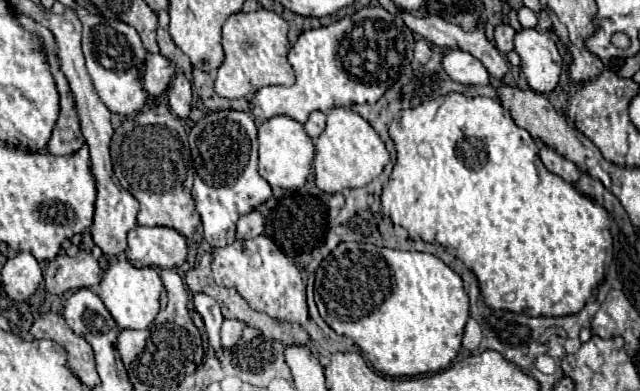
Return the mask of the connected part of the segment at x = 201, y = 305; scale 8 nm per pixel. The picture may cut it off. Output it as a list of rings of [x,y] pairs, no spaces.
[[[204,293],[194,295],[194,307],[202,315],[204,325],[206,325],[206,337],[210,347],[216,351],[216,355],[222,355],[222,345],[220,345],[220,327],[222,327],[222,313],[220,307],[214,299],[210,299]]]

